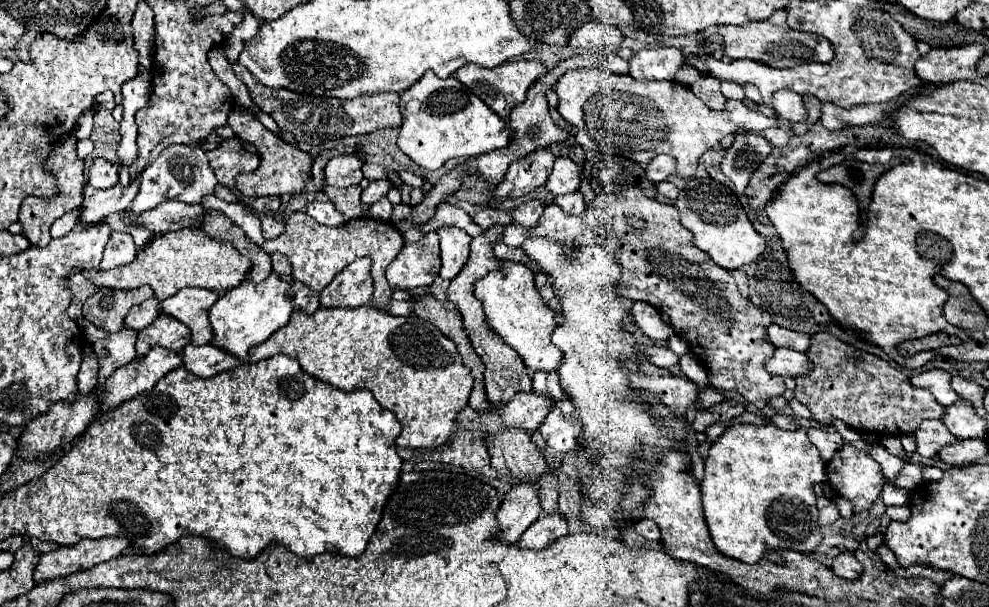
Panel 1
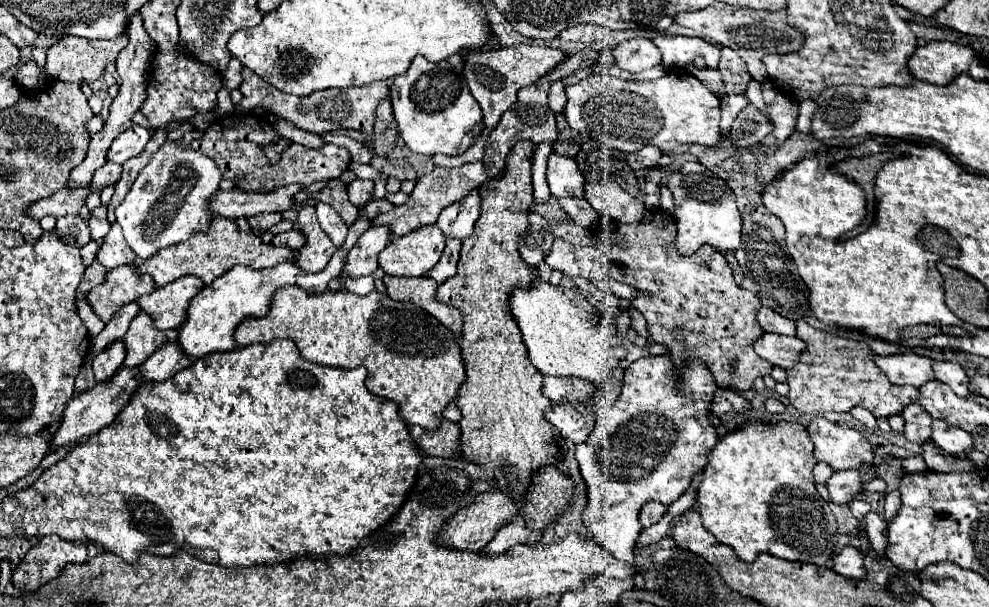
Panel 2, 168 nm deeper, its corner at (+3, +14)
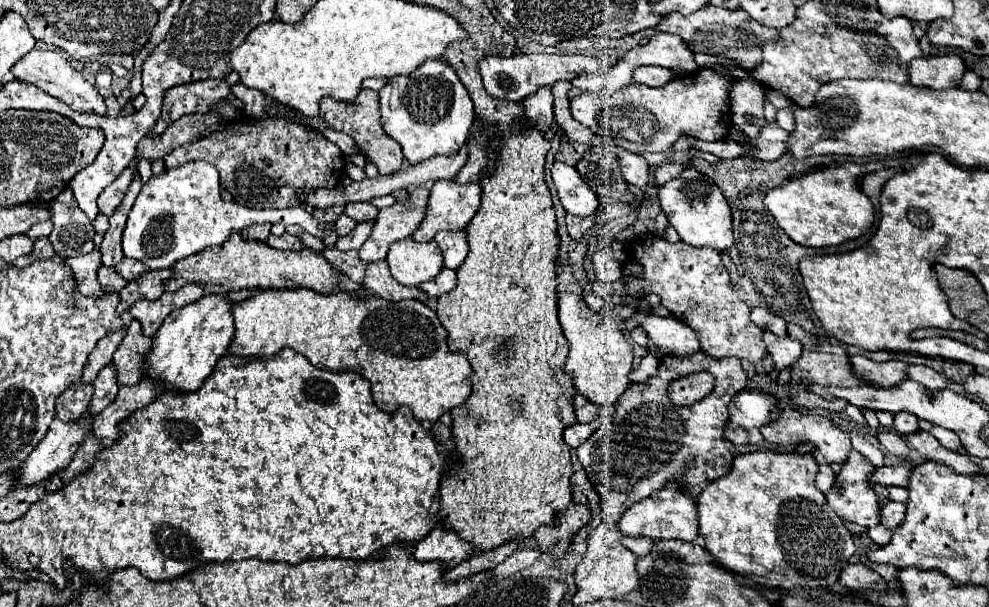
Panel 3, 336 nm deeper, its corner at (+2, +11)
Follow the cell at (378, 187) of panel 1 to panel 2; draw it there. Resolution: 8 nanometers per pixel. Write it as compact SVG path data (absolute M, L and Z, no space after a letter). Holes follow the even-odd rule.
M353 180L347 186L347 194L353 206L365 206L369 200L373 200L373 180Z

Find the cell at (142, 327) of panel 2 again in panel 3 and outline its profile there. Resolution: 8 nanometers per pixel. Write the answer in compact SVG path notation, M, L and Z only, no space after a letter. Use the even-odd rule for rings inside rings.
M134 319L128 327L128 333L122 345L114 353L114 365L118 369L118 383L120 385L136 385L144 375L144 359L152 351L152 339L142 333L140 323Z

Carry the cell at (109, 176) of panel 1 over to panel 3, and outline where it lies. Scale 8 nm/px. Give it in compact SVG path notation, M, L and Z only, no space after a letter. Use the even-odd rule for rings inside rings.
M130 169L122 171L122 175L118 175L118 179L114 179L114 183L110 183L98 197L98 207L100 207L100 213L106 213L106 215L112 215L112 211L120 205L120 201L124 199L126 191L128 191L128 185L132 181L134 173Z

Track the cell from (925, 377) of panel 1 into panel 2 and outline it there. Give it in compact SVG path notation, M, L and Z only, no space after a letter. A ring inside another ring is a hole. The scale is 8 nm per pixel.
M913 352L895 356L873 356L873 362L893 384L911 384L919 388L921 384L933 380L931 360Z

